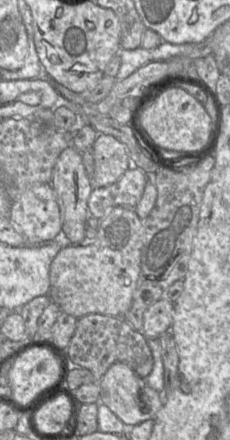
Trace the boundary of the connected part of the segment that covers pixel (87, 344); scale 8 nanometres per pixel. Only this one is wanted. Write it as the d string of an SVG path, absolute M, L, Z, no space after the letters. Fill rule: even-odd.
M89 314L77 321L74 335L67 348L65 348L64 362L67 368L70 367L70 365L79 365L80 367L89 369L97 381L100 381L108 369L117 362L127 364L142 379L149 376L154 365L147 338L142 332L134 330L123 318L102 314Z

